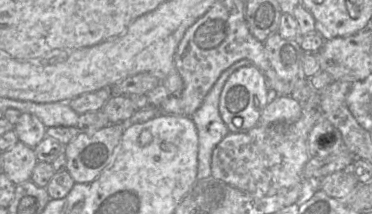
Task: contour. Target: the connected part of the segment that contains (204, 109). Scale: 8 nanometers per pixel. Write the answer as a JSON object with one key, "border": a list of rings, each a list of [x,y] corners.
{"border":[[[243,59],[226,69],[191,116],[198,133],[198,180],[211,176],[213,150],[230,132],[219,114],[219,99],[225,82],[234,71],[250,64],[249,60]]]}

